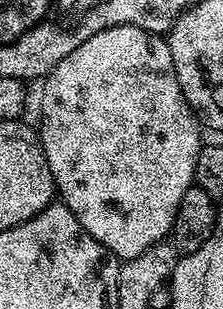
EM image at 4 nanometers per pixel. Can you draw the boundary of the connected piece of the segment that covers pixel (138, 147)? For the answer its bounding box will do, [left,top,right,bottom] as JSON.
[39,24,203,261]

